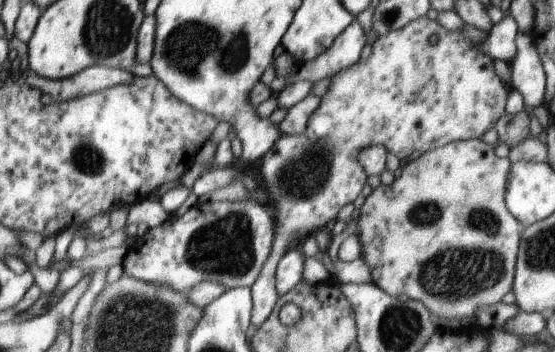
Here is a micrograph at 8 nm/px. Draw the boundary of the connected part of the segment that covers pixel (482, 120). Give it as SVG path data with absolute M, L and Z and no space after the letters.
M426 16L411 20L402 28L377 37L371 45L371 52L368 54L367 58L357 60L357 63L354 64L353 67L345 68L344 71L337 72L336 75L331 76L328 88L319 98L319 103L312 111L312 114L310 114L304 130L300 134L282 135L281 137L278 137L277 142L273 144L273 147L270 147L269 151L261 156L262 163L258 170L260 170L260 176L262 176L264 190L266 190L268 198L274 202L274 238L272 240L272 250L269 252L268 259L266 259L261 266L261 271L252 284L253 310L251 312L251 330L258 325L261 325L261 322L264 322L266 317L276 307L277 298L279 297L275 282L276 266L281 260L281 256L285 254L286 248L297 241L301 243L303 238L310 237L314 232L322 229L322 226L326 226L328 222L332 222L334 216L340 212L342 206L350 204L350 202L356 199L358 194L360 194L360 190L362 190L362 186L364 186L364 180L366 180L364 168L362 168L362 164L359 163L359 153L363 149L373 147L374 145L380 145L385 148L388 155L392 155L394 158L402 160L402 158L408 156L408 154L412 154L412 152L416 152L416 150L419 153L424 153L430 150L433 151L448 143L480 139L486 131L493 128L496 121L504 114L506 88L502 86L502 82L500 82L498 76L494 74L494 70L492 70L492 60L490 60L486 54L482 54L482 52L478 50L478 46L484 42L484 38L486 38L486 32L482 29L474 28L470 25L463 25L459 30L450 31L444 29L444 27L439 25L434 19L428 19Z

